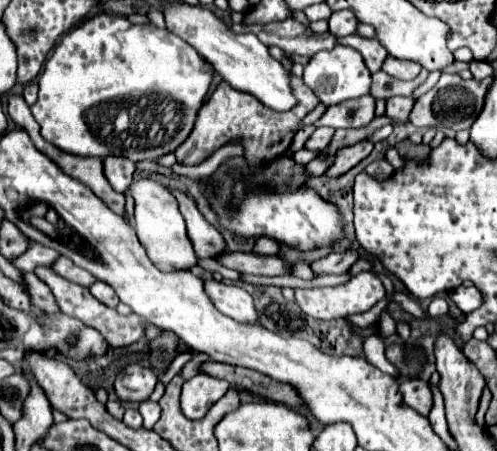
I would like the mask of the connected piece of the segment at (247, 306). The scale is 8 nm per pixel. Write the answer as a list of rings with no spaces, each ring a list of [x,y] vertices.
[[[208,279],[208,281],[204,281],[204,291],[212,299],[214,307],[218,311],[222,311],[224,315],[228,315],[236,321],[248,321],[248,323],[258,321],[252,297],[246,289]]]

